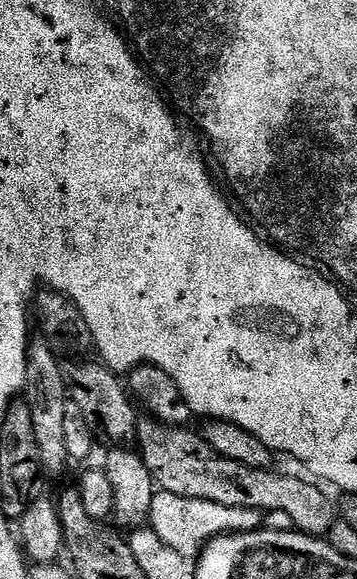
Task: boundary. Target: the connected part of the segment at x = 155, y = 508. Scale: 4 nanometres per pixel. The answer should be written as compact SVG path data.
M158 491L152 499L148 525L156 531L156 535L160 535L160 539L164 539L164 543L168 543L168 547L172 547L172 551L180 551L180 555L197 559L202 556L206 544L213 541L215 537L225 537L228 533L247 533L253 529L263 528L264 521L262 520L264 520L264 514L261 509L224 507L224 503L212 503L208 499L192 499Z

